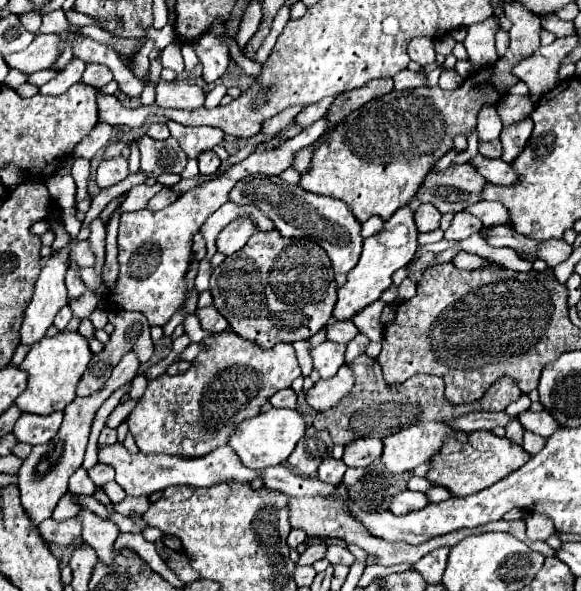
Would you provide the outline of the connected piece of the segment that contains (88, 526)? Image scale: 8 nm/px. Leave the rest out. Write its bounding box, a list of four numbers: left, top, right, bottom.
[77,509,121,565]

